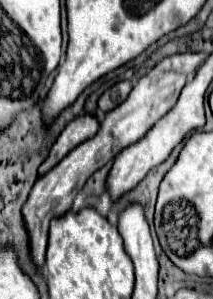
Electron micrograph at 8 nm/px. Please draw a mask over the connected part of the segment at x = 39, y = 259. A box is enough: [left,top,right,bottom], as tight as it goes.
[23,65,187,267]

